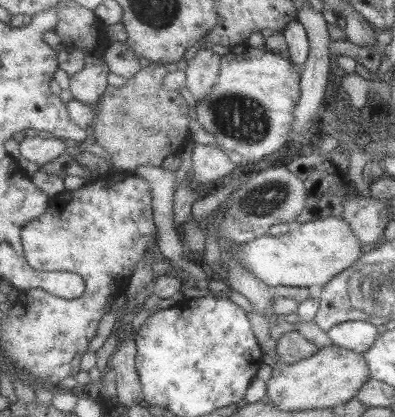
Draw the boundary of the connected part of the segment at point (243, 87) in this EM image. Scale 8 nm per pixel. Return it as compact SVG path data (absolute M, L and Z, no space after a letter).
M248 43L235 45L230 47L227 54L223 56L223 74L220 75L220 83L216 85L216 90L212 91L212 95L206 95L204 99L198 100L198 119L203 128L210 132L216 139L217 144L228 152L239 153L245 162L258 162L262 160L266 154L278 154L278 150L288 142L288 136L290 136L290 126L294 123L294 109L298 105L298 99L300 99L300 74L296 72L294 64L290 64L286 58L278 55L278 52L270 50L264 50L257 47L251 47Z

